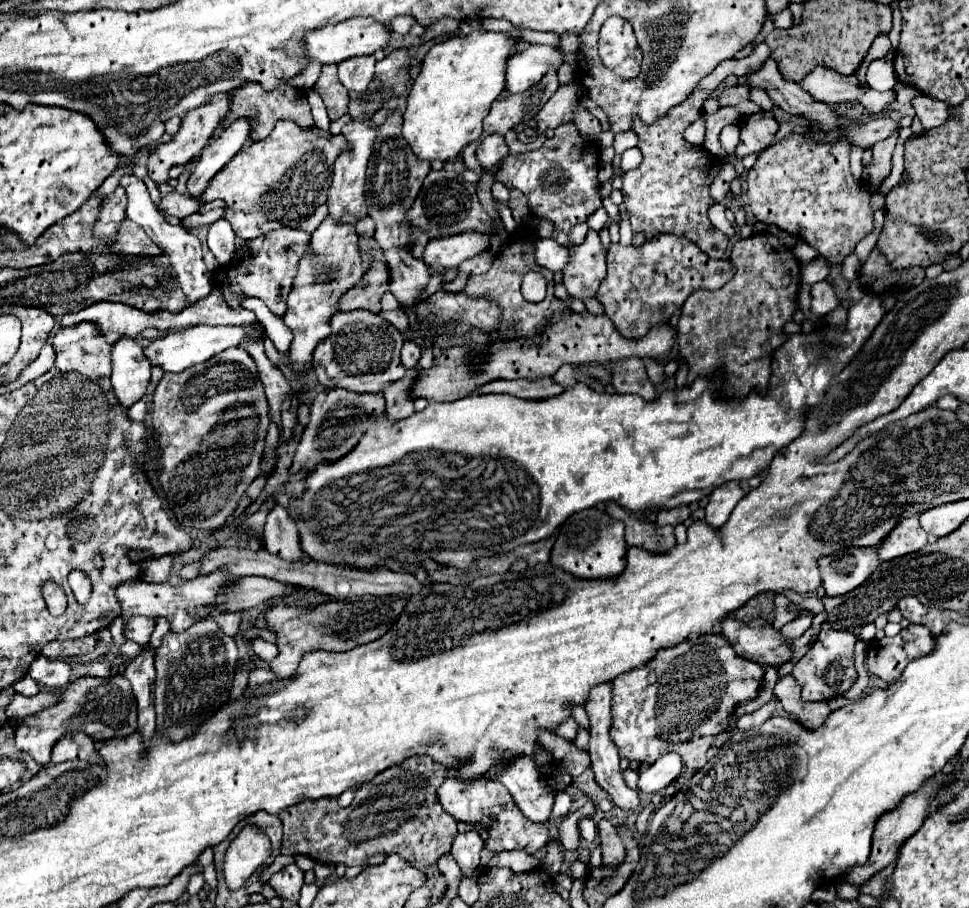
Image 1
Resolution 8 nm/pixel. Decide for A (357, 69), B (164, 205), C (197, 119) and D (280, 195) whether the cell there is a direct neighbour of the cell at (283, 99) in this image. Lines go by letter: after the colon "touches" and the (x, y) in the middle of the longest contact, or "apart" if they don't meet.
A: apart
B: apart
C: touches (227, 113)
D: touches (275, 125)

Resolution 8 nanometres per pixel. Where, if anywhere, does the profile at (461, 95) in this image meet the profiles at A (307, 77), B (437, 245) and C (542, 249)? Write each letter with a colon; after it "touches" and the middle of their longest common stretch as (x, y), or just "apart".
A: apart
B: apart
C: apart

